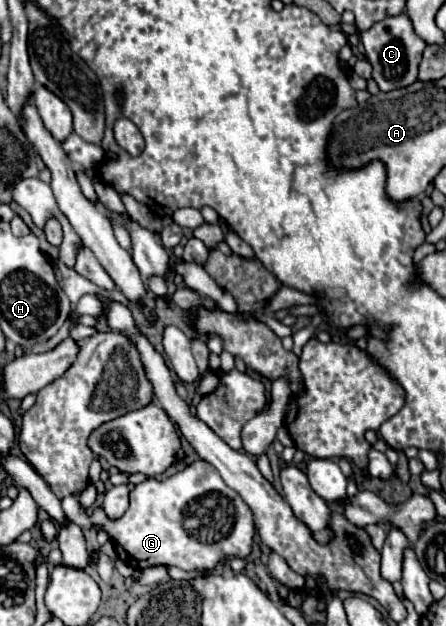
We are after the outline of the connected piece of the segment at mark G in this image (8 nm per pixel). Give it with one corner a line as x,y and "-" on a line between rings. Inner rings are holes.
203,460
189,464
165,480
151,478
137,484
131,490
131,506
119,520
107,520
103,508
87,516
79,501
72,497
80,495
70,495
61,503
66,516
81,528
103,528
111,536
119,558
135,570
151,566
177,566
185,572
195,568
209,570
221,558
247,558
253,550
255,524
251,508
-
183,526
189,526
189,532

